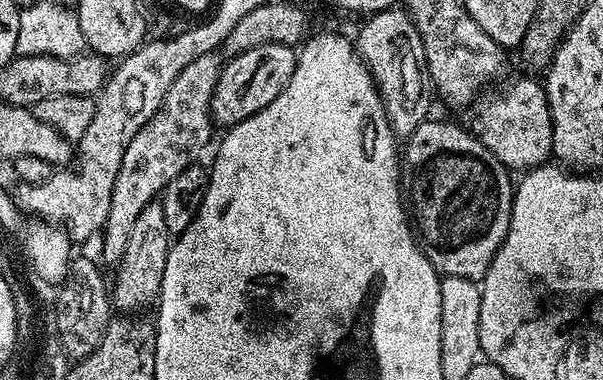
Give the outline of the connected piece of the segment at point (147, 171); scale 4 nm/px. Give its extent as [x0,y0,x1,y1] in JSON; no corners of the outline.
[100,53,222,262]

